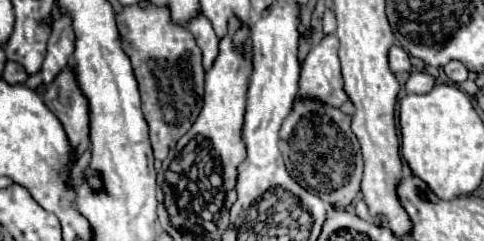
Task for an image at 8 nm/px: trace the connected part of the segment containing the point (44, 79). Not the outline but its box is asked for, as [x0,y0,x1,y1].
[24,16,74,90]

